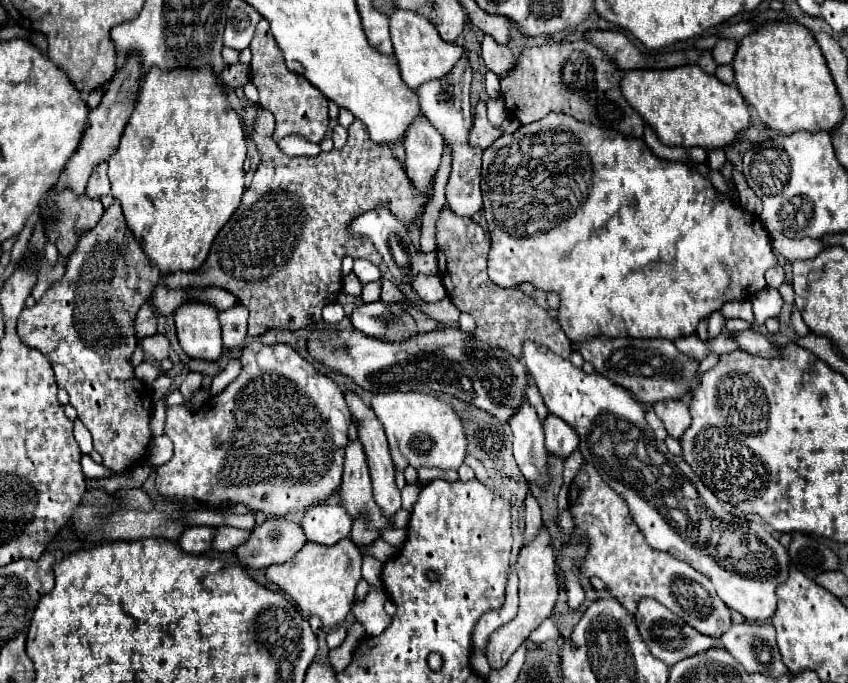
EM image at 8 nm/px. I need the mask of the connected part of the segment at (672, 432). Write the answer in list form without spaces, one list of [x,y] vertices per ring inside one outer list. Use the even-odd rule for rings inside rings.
[[[658,401],[652,405],[652,409],[664,421],[668,435],[674,439],[680,439],[686,427],[690,427],[690,413],[684,401]]]

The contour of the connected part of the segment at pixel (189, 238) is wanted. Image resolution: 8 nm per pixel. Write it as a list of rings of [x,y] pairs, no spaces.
[[[152,67],[144,75],[142,89],[140,89],[140,95],[138,95],[138,101],[136,101],[136,109],[126,123],[118,151],[114,151],[114,155],[110,155],[110,159],[108,159],[108,177],[110,177],[110,183],[112,183],[114,199],[118,199],[122,203],[122,211],[126,215],[126,223],[128,223],[130,231],[140,241],[148,259],[154,265],[160,267],[162,277],[166,273],[174,273],[176,269],[196,271],[198,267],[202,267],[202,263],[208,257],[208,251],[210,251],[214,237],[218,235],[222,225],[232,217],[232,213],[240,205],[240,197],[244,193],[244,159],[246,159],[246,137],[244,137],[244,131],[242,131],[240,117],[228,105],[228,99],[222,91],[218,75],[214,71],[210,71],[210,67],[202,67],[202,71],[158,71],[158,67]]]

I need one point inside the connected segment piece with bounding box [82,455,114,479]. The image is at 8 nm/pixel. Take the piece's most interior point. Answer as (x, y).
(91, 470)

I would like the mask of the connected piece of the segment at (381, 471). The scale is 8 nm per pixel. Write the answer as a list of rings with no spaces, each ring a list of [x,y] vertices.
[[[346,393],[344,397],[346,397],[346,403],[350,407],[350,413],[352,413],[354,421],[358,423],[358,437],[360,437],[360,441],[364,445],[364,453],[366,453],[368,467],[370,467],[370,477],[372,477],[372,487],[374,487],[374,501],[382,509],[382,515],[386,515],[390,519],[390,515],[394,515],[396,511],[400,511],[402,503],[400,503],[400,491],[398,491],[398,487],[394,483],[394,463],[390,459],[388,439],[386,439],[384,427],[378,421],[378,417],[374,415],[374,411],[370,407],[366,407],[358,395]]]

